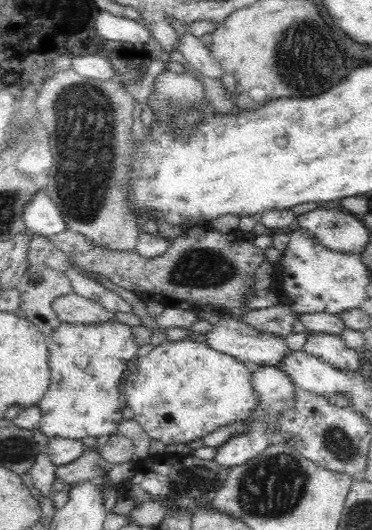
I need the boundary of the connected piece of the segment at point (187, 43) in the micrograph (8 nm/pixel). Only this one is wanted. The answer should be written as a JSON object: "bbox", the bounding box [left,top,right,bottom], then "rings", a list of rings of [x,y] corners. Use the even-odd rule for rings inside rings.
{"bbox":[176,32,225,82],"rings":[[[186,32],[183,37],[179,37],[176,46],[190,63],[191,69],[196,70],[206,78],[222,82],[222,75],[225,71],[220,62],[212,57],[211,49],[206,47],[201,38],[196,38],[192,33]]]}

